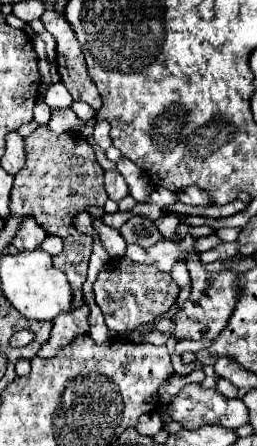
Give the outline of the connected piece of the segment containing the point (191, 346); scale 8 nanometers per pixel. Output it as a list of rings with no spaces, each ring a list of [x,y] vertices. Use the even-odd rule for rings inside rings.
[[[179,341],[177,343],[177,353],[183,353],[183,351],[199,351],[199,349],[207,349],[211,347],[209,341]]]

